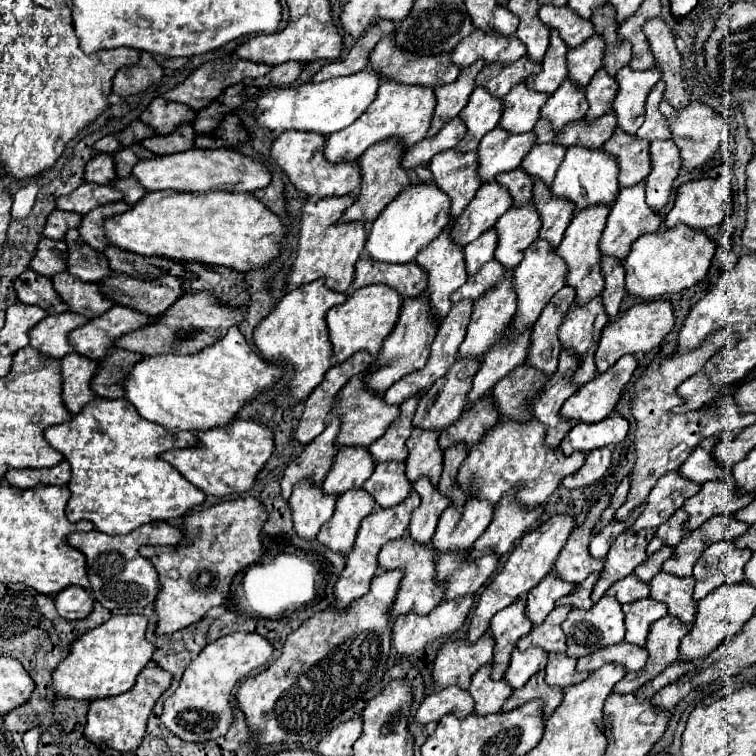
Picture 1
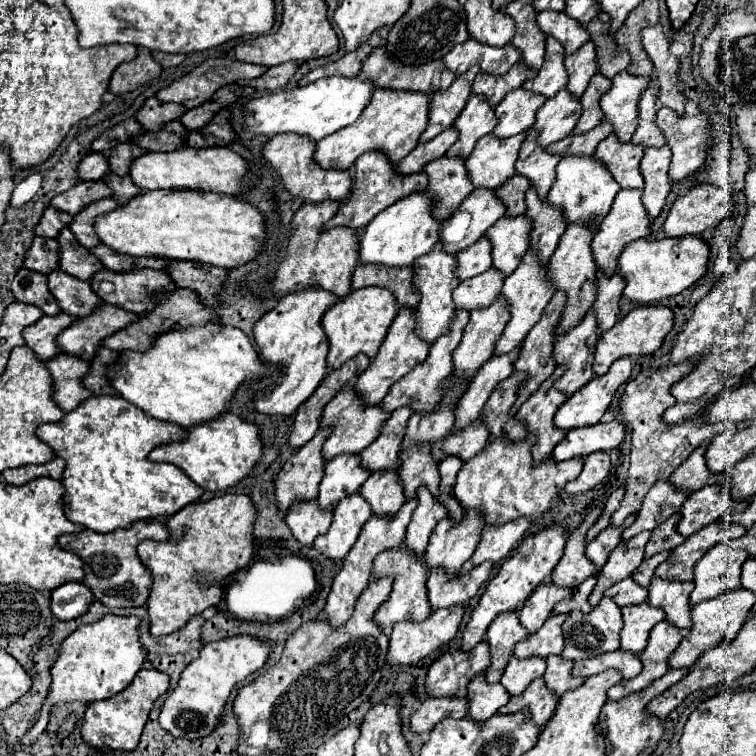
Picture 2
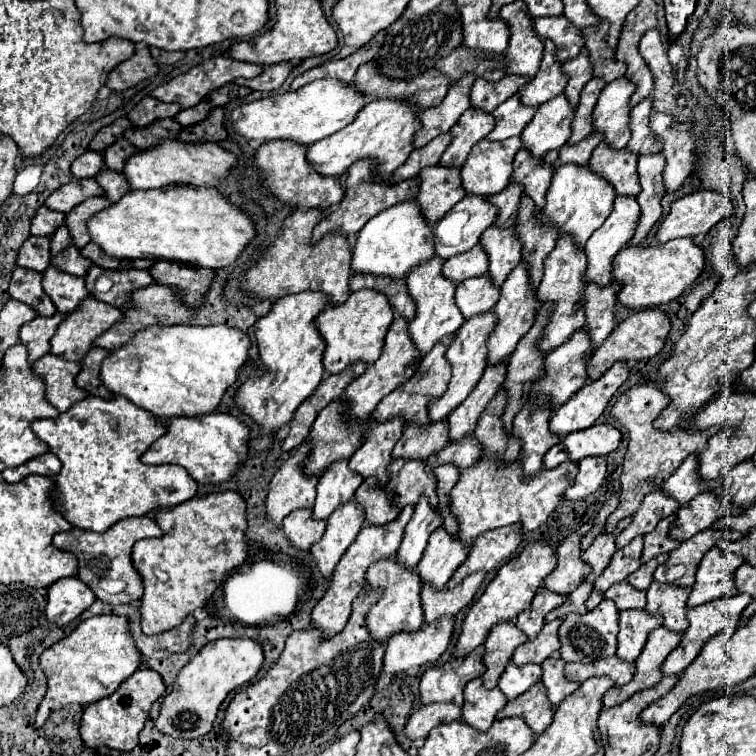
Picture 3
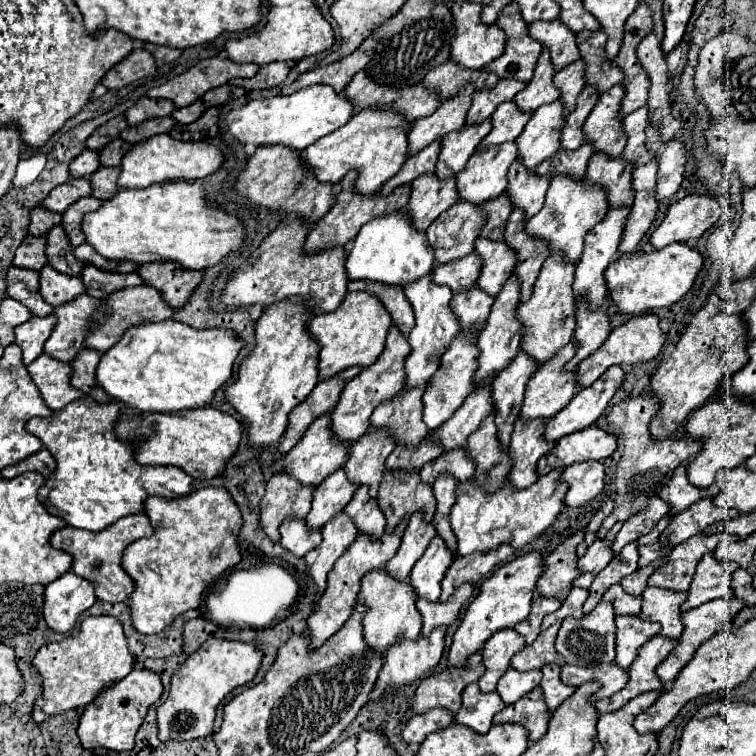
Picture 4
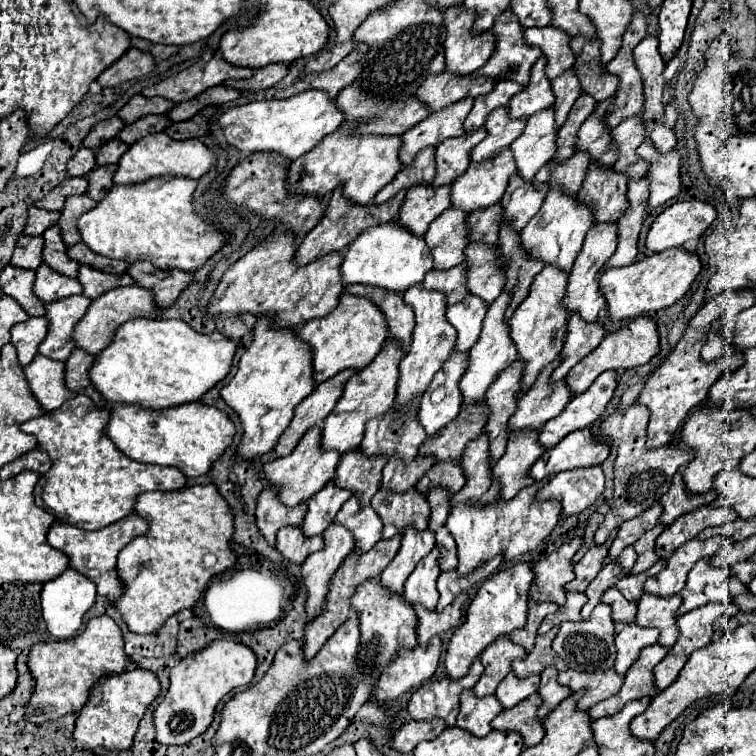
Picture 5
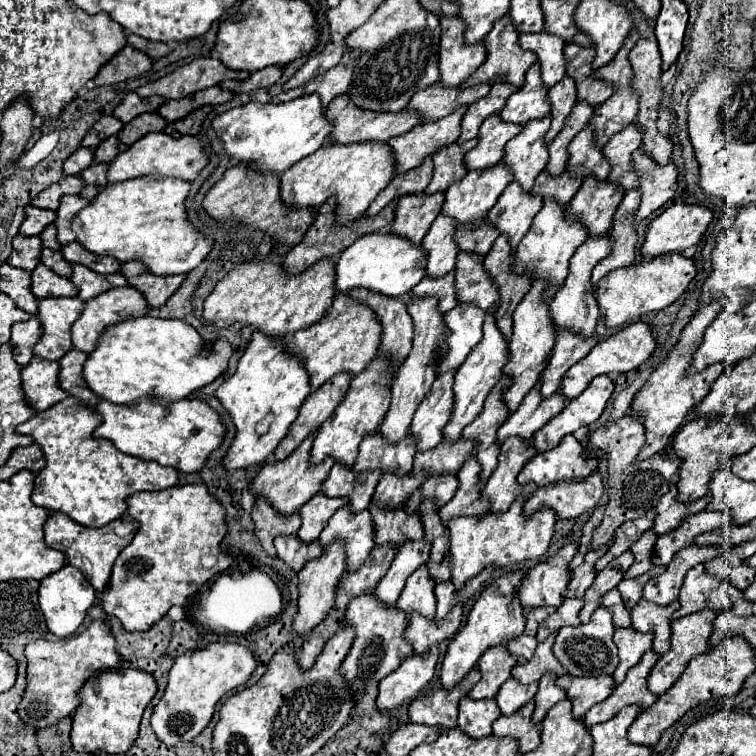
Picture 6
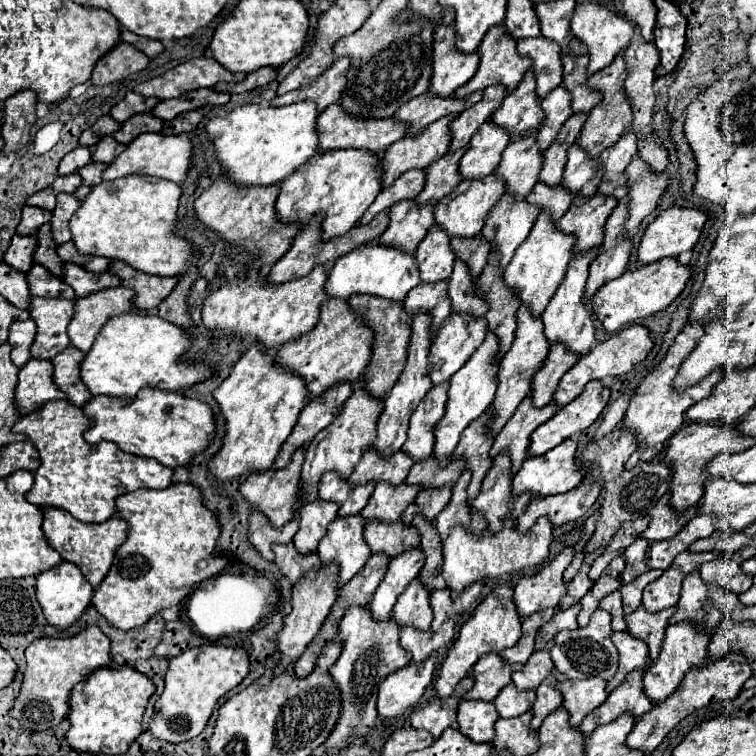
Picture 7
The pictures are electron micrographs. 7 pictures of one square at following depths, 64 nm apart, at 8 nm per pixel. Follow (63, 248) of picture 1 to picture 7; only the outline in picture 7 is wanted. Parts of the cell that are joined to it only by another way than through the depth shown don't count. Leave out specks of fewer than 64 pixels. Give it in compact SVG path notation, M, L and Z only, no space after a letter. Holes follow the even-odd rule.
M14 236L12 244L4 256L4 262L20 272L28 272L34 264L34 250L36 250L38 238L36 236Z

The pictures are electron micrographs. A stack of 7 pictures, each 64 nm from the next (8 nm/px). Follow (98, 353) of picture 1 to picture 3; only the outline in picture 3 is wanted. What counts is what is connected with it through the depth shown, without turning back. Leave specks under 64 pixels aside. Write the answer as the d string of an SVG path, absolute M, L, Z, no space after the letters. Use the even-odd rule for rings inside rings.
M88 298L80 304L80 308L60 324L52 338L52 354L82 360L88 350L94 346L94 340L114 326L114 322L122 320L122 310L110 304L104 304L96 298ZM78 354L78 356L76 356Z

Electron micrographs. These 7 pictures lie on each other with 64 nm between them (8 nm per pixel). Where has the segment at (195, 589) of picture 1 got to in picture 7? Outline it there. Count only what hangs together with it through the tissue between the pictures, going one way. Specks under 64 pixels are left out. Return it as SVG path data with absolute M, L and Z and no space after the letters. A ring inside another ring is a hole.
M172 484L164 490L136 490L120 496L116 500L116 506L118 506L118 516L130 524L128 540L118 548L108 576L94 590L92 598L96 610L116 628L132 630L144 626L148 618L152 618L164 608L180 604L188 594L194 592L194 588L200 582L216 576L226 566L226 562L212 560L210 566L198 568L200 560L214 558L216 540L220 536L220 524L218 516L204 506L202 492L194 484Z

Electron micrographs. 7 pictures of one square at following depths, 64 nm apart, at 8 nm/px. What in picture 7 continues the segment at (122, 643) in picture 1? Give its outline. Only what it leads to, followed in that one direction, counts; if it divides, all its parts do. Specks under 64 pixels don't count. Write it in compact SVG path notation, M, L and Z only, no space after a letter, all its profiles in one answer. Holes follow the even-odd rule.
M88 626L72 638L40 638L26 648L26 672L20 696L12 708L12 716L30 732L58 726L70 712L70 690L86 680L94 670L110 666L110 638L98 628Z

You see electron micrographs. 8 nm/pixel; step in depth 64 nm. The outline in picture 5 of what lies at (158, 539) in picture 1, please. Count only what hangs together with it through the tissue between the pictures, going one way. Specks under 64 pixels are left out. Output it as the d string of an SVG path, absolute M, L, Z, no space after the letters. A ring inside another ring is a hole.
M130 514L130 516L122 518L120 522L114 522L114 524L106 526L98 532L88 532L88 530L68 526L64 522L56 522L48 532L48 544L52 548L68 554L70 556L70 568L74 568L80 574L84 574L86 578L90 578L96 584L98 594L108 598L110 602L114 602L124 594L124 582L120 580L118 570L116 570L116 556L132 538L146 534L146 532L148 532L148 522L136 514Z

